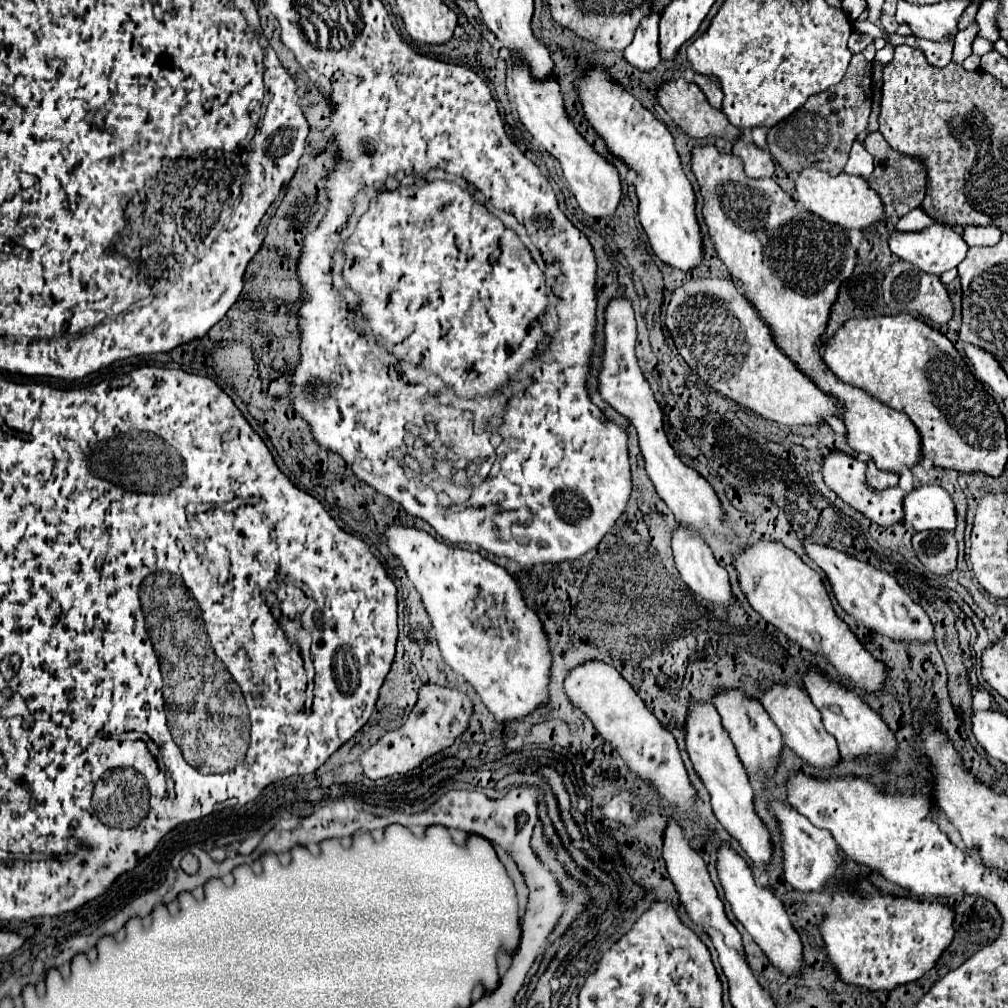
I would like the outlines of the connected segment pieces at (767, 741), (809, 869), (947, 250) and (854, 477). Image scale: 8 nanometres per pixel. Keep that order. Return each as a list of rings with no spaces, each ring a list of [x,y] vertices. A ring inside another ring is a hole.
[[[717,689],[713,693],[713,705],[721,715],[723,729],[729,733],[733,745],[737,747],[739,759],[747,769],[753,789],[759,789],[761,783],[769,783],[767,775],[775,773],[775,767],[779,765],[783,737],[781,737],[777,725],[771,721],[771,717],[763,709],[763,705],[759,701],[747,697],[741,689]]]
[[[769,801],[767,803],[769,813],[779,823],[779,835],[781,835],[781,849],[783,849],[783,875],[791,883],[793,889],[799,891],[821,891],[821,887],[835,877],[837,869],[841,869],[841,857],[839,847],[831,833],[815,827],[807,817],[797,813],[791,805],[785,805],[783,801]]]
[[[935,223],[919,233],[899,233],[893,231],[889,235],[889,249],[903,261],[909,261],[911,265],[915,265],[917,269],[921,269],[923,273],[931,273],[931,275],[941,275],[947,269],[957,267],[965,255],[967,255],[967,243],[963,241],[963,237],[959,233],[955,233],[949,225],[941,225]]]
[[[831,451],[823,459],[823,479],[825,479],[827,487],[831,487],[847,505],[851,505],[853,509],[863,513],[873,523],[889,527],[889,525],[903,521],[903,499],[905,499],[907,493],[901,487],[889,487],[889,489],[883,489],[883,491],[871,489],[865,481],[865,463],[849,457],[847,453]]]

